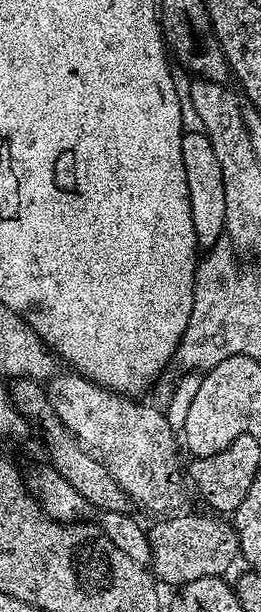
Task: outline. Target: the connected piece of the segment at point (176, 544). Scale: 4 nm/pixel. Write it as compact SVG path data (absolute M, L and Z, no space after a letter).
M213 513L177 514L158 518L161 520L153 528L148 528L152 574L162 584L174 583L174 588L177 589L191 581L199 581L199 577L224 576L224 571L236 561L237 554L241 551L237 528L228 518L218 517Z

